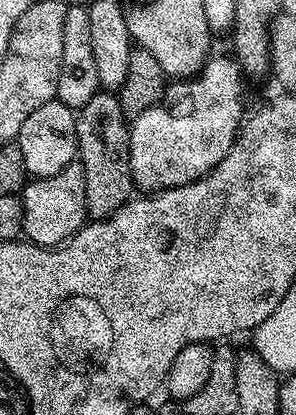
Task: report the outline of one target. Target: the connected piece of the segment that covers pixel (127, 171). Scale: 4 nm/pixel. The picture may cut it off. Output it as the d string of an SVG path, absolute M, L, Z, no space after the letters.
M99 93L76 112L77 153L85 170L85 210L93 221L104 221L129 202L135 191L131 153L129 152L129 128L125 114L121 112L121 100L113 93Z

